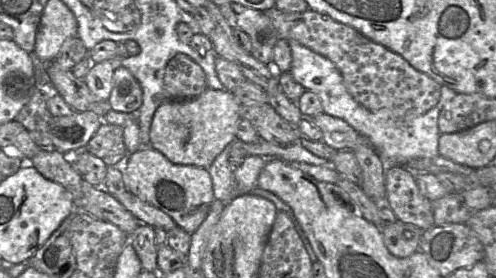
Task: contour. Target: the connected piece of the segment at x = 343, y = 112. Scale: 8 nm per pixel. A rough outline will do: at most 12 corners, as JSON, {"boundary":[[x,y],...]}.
{"boundary":[[295,40],[289,73],[324,114],[368,138],[386,165],[439,155],[438,118],[415,118],[360,105],[335,64]]}

